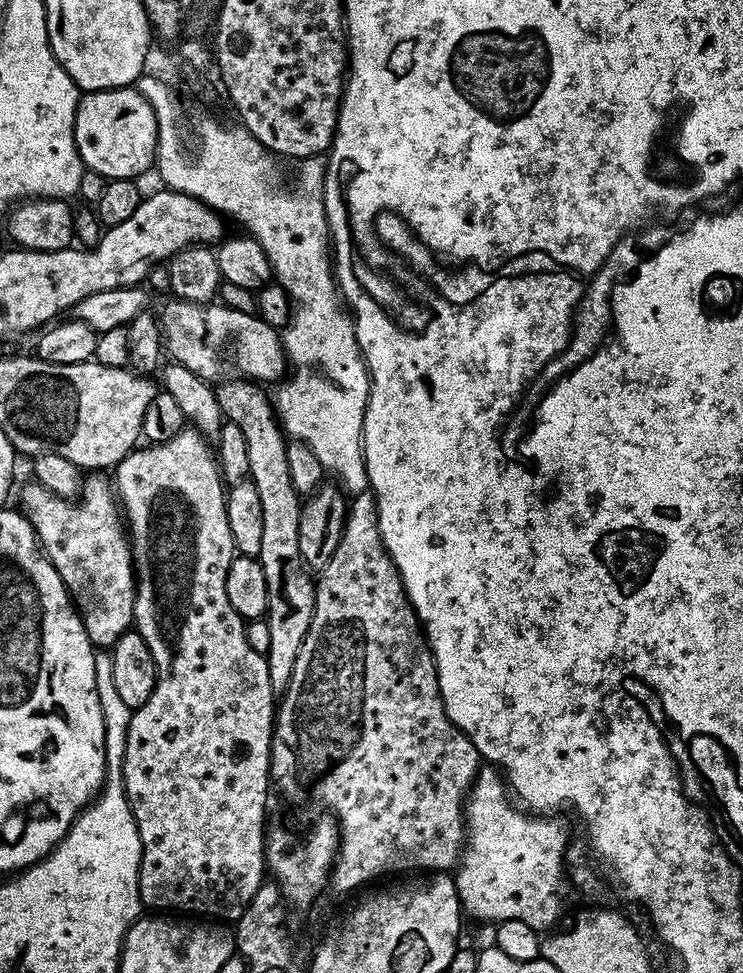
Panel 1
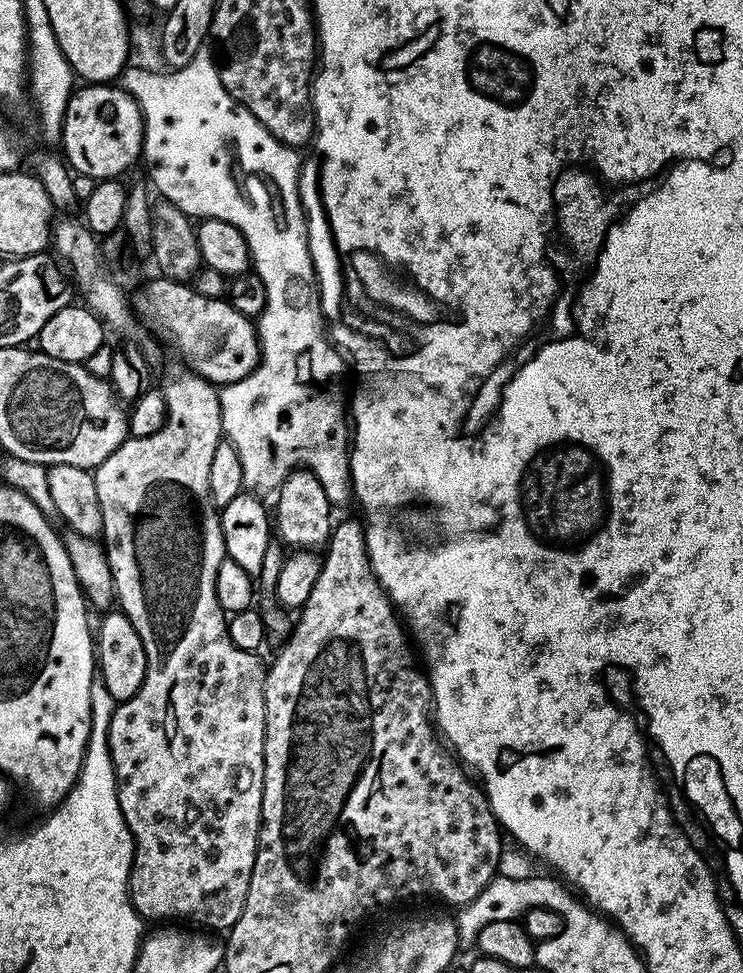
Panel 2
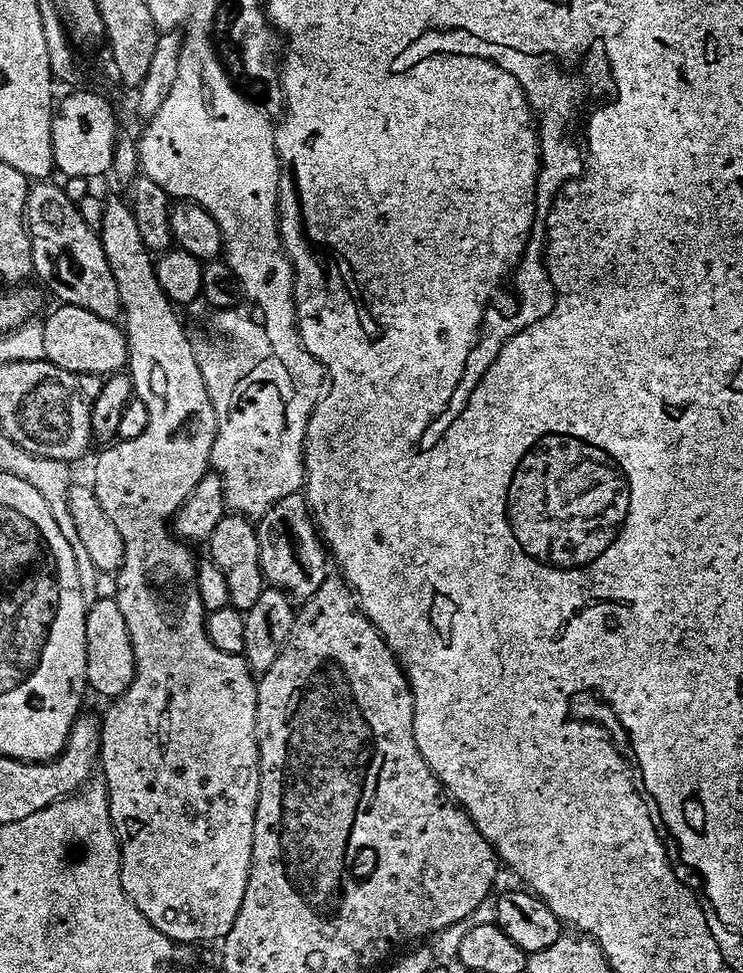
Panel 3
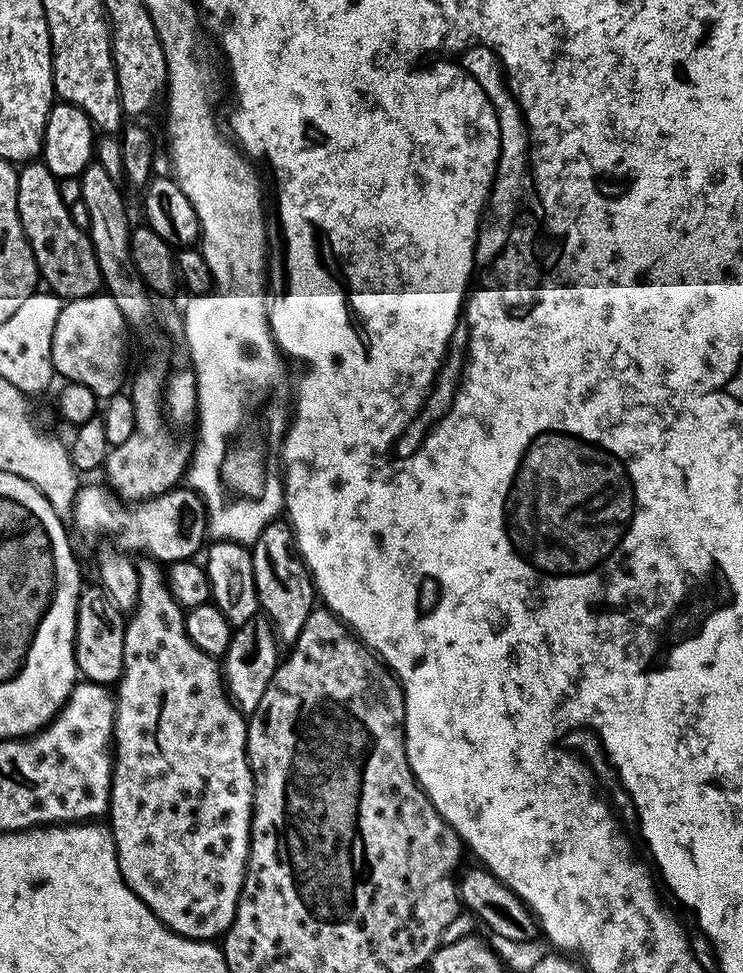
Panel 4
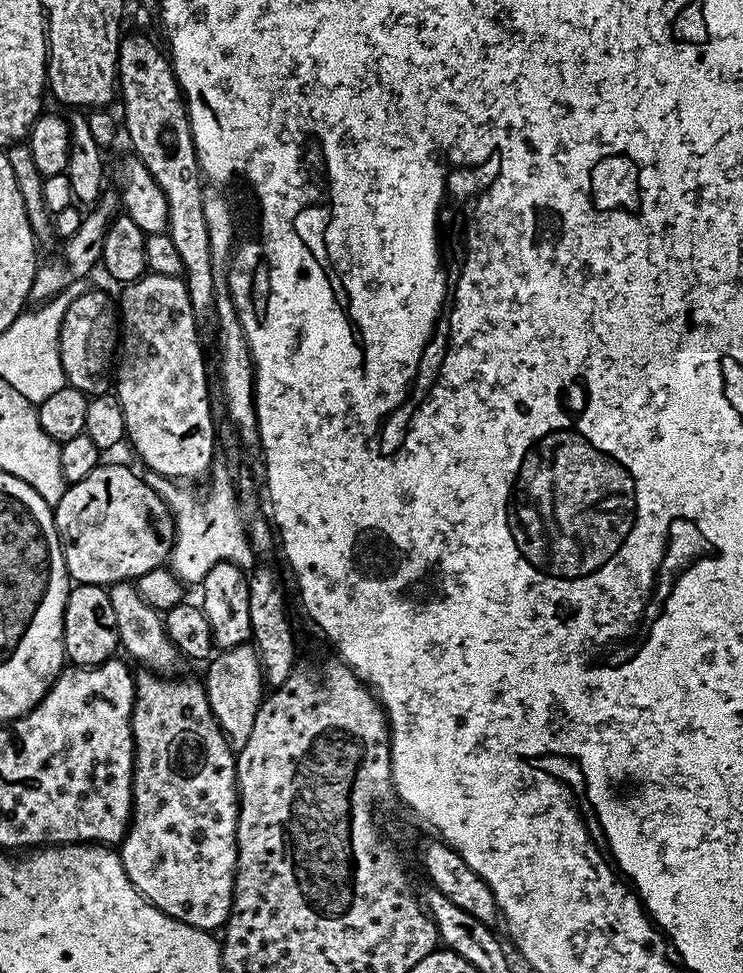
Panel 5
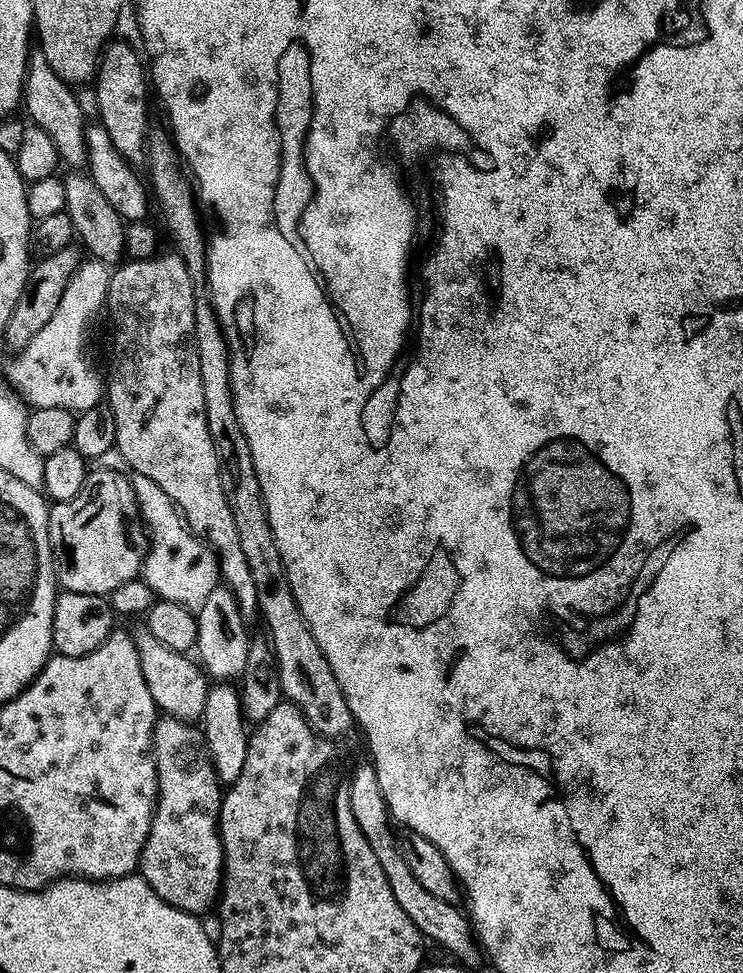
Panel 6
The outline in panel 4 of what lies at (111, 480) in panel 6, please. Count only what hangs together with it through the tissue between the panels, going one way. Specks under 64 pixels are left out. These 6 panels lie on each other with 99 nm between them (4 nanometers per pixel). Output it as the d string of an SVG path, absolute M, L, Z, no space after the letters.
M88 484L81 485L76 492L75 506L72 508L71 523L75 528L86 536L96 534L108 534L113 542L111 543L119 550L127 554L142 552L141 555L149 556L162 564L169 564L174 561L193 559L196 552L203 549L207 539L207 512L204 500L191 488L180 486L154 499L135 501L127 504L119 496L112 492L107 485Z

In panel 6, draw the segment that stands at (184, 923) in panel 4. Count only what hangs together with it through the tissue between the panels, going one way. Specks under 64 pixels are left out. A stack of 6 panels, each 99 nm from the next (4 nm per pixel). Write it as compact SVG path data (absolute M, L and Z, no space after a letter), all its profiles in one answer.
M170 715L157 719L154 730L152 731L152 757L156 760L156 806L152 810L152 825L148 831L146 842L140 851L140 862L138 865L139 875L143 876L144 881L148 883L154 890L154 894L158 894L158 898L162 898L170 906L174 906L183 912L191 912L193 914L204 914L209 911L208 908L217 903L220 886L224 878L224 851L220 845L220 801L222 799L222 785L216 776L216 771L212 765L212 759L208 753L208 747L204 741L203 731L195 723L188 723L182 720L176 720Z

